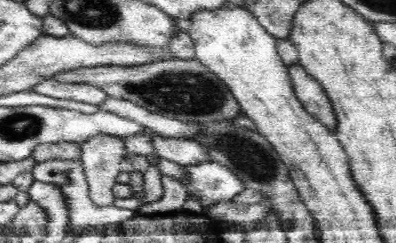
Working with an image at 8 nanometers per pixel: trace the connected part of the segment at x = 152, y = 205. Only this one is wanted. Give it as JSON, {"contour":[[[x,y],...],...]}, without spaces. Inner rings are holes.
{"contour":[[[163,176],[164,191],[160,200],[147,202],[139,206],[135,212],[137,215],[157,216],[177,213],[183,210],[188,198],[185,186],[170,176]]]}

